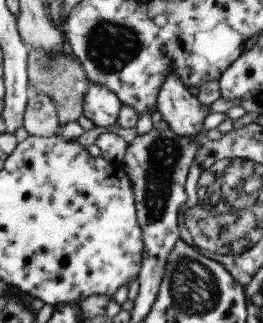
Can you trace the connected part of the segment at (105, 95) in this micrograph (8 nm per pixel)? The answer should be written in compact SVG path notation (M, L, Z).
M92 85L89 93L85 95L84 115L95 126L109 128L117 125L123 104L118 93L108 87Z

